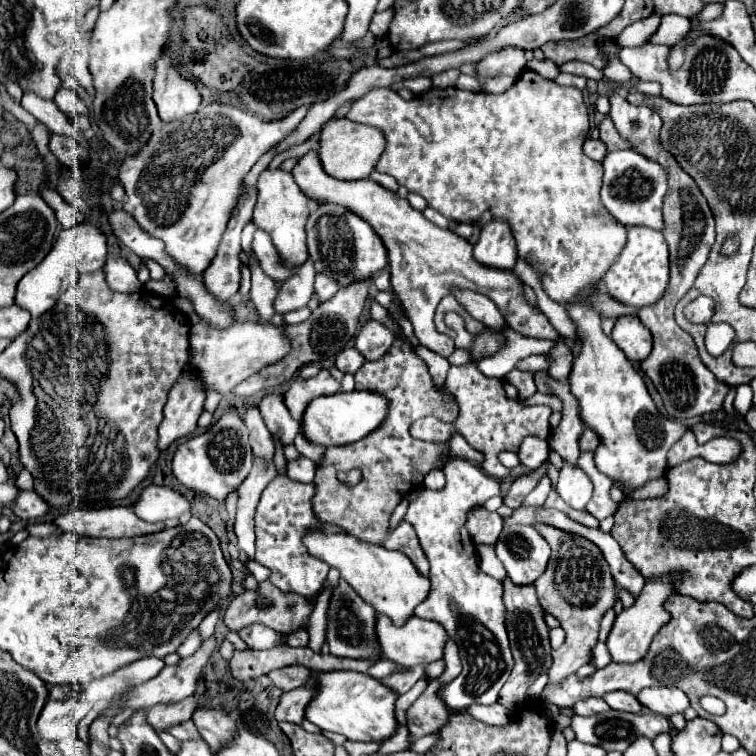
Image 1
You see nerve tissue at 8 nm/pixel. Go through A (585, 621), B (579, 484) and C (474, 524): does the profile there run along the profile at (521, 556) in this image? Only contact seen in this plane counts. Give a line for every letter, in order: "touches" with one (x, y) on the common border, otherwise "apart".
A: touches (550, 551)
B: apart
C: touches (499, 535)

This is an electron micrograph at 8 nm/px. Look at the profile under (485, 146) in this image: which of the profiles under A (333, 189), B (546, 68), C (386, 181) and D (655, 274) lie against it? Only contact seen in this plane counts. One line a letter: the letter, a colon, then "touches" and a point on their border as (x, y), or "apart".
A: touches (334, 176)
B: touches (539, 74)
C: touches (385, 173)
D: touches (617, 257)

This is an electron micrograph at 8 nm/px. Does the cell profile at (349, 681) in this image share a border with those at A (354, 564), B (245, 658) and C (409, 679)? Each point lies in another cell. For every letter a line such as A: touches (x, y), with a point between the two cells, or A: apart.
A: apart
B: touches (340, 669)
C: touches (389, 688)

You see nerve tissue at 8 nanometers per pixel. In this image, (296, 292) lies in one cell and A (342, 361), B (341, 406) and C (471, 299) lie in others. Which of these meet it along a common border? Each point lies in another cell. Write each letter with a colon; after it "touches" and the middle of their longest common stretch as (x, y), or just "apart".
A: apart
B: apart
C: apart

